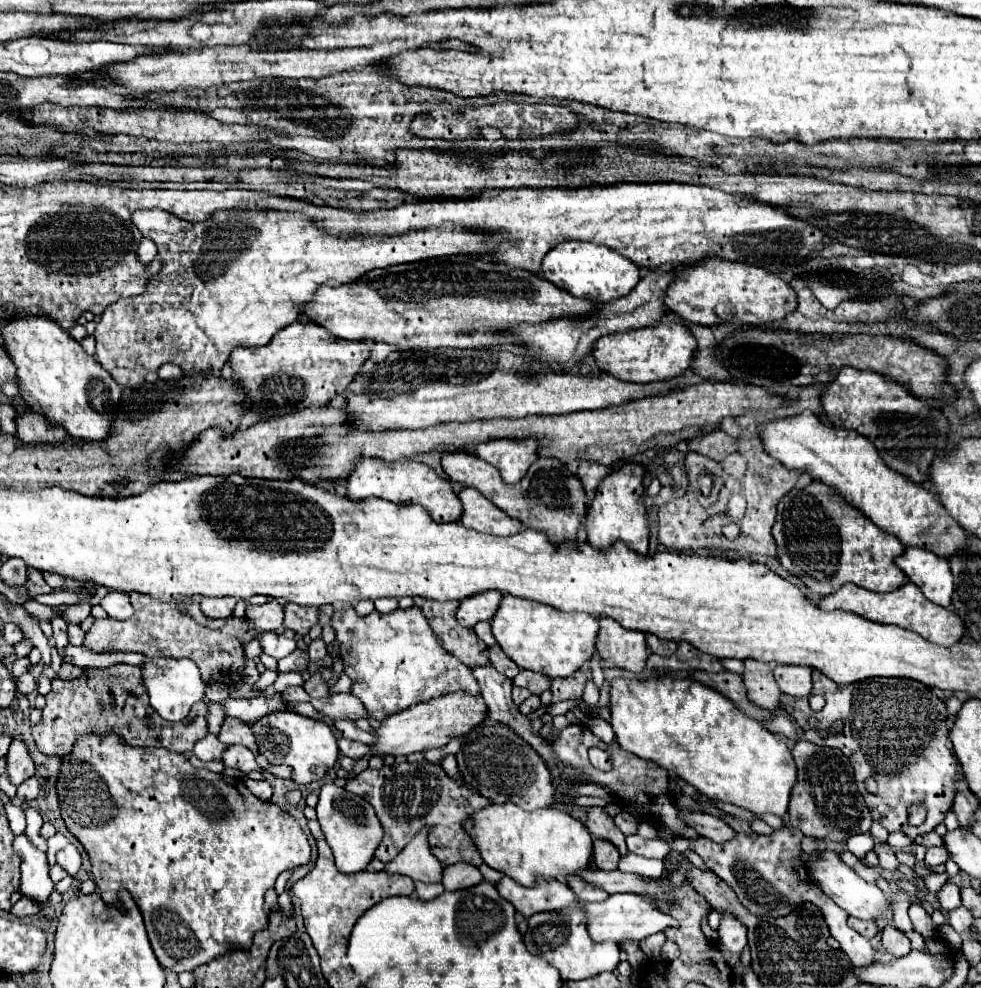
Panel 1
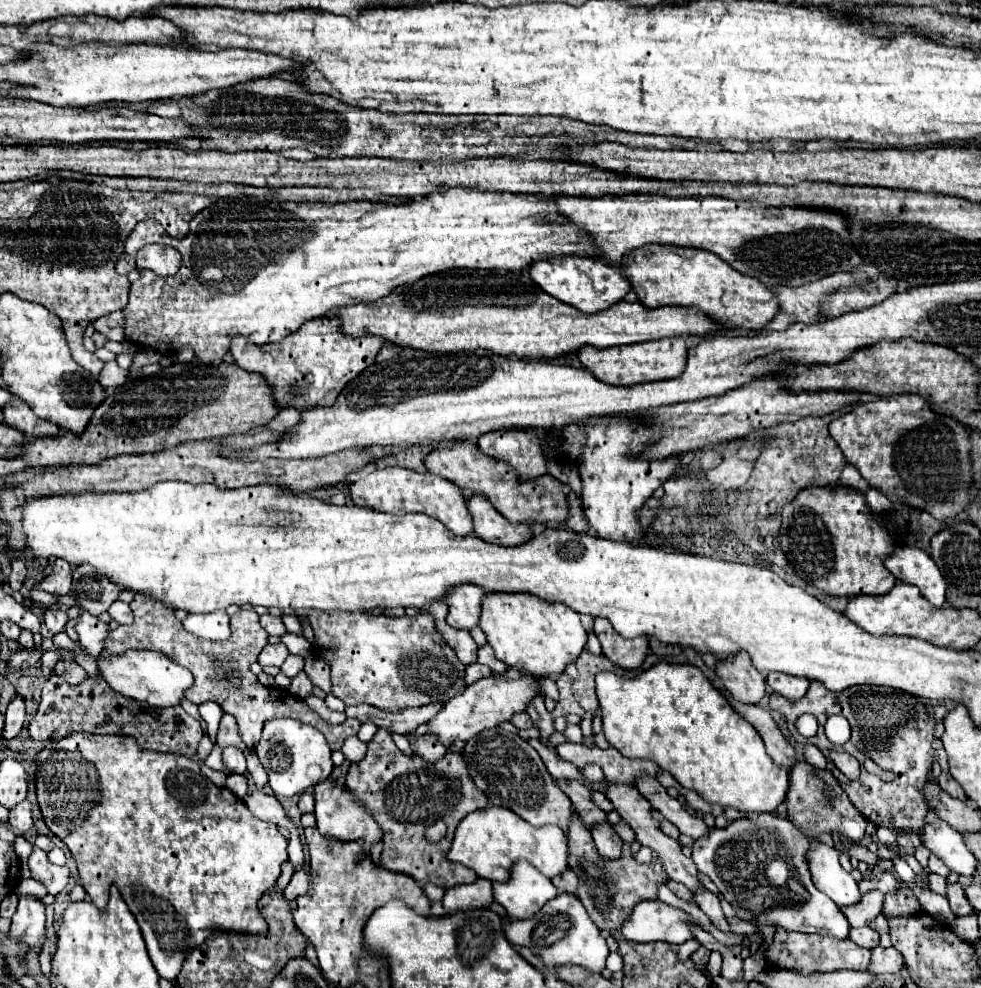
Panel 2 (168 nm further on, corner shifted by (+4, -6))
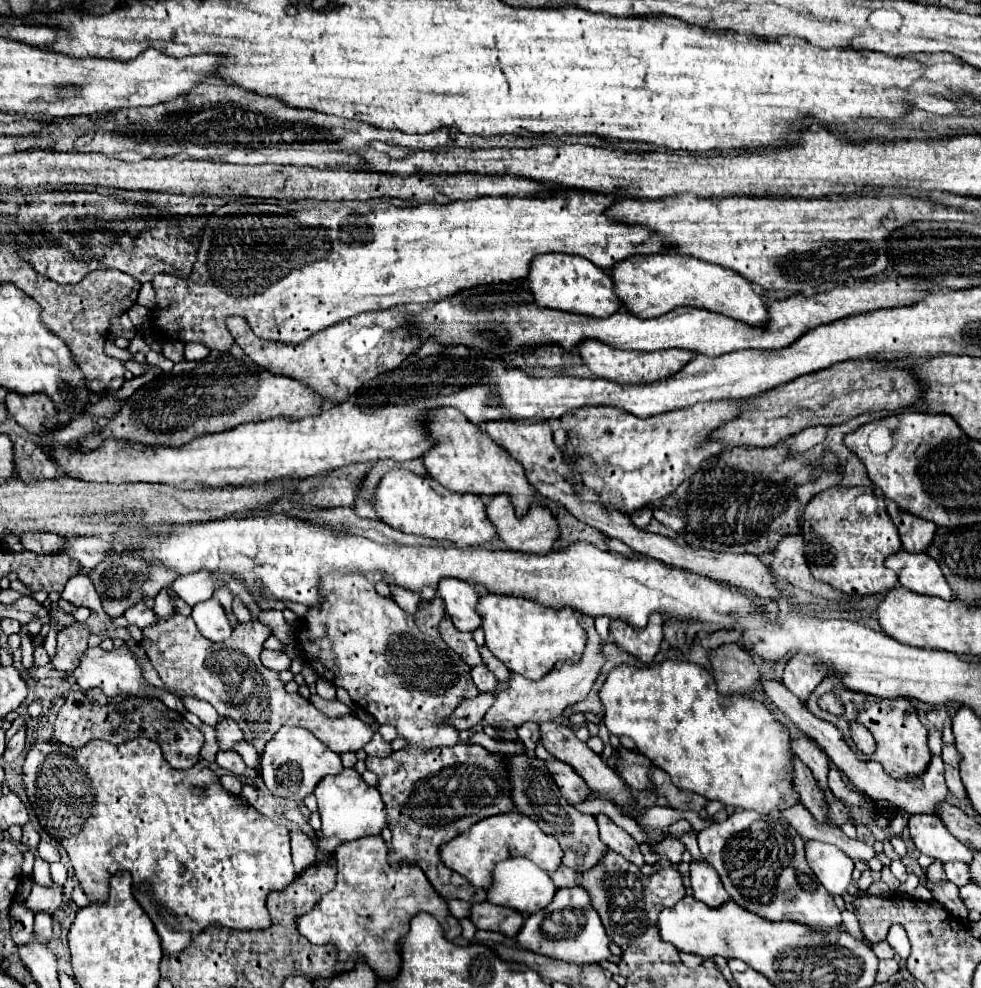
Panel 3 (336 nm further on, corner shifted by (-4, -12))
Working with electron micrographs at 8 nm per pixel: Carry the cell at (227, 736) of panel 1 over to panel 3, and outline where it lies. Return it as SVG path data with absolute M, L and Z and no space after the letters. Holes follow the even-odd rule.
M220 717L214 729L216 729L216 739L218 739L220 749L232 749L234 743L242 741L242 731L238 723L230 717Z

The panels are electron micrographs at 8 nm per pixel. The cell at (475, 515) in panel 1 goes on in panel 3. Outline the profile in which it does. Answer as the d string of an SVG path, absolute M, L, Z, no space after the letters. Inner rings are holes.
M496 495L492 497L492 501L488 503L486 507L486 513L488 513L488 519L496 525L498 529L498 537L508 545L508 549L512 551L524 551L524 553L548 553L552 543L560 537L560 527L558 527L558 521L556 517L552 515L552 511L548 509L548 505L544 503L538 503L538 501L532 501L528 511L524 515L516 515L514 511L514 505L510 501L508 495Z

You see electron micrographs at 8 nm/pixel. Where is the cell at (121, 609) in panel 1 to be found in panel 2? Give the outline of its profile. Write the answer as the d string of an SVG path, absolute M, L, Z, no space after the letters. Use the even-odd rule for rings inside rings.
M114 601L114 603L110 605L108 613L110 613L110 617L112 617L118 625L130 625L132 619L134 619L128 603L122 603L122 601Z

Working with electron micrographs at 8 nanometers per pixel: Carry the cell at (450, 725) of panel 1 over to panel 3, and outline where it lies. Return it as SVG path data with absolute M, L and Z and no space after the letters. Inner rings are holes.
M580 615L580 625L588 633L588 645L586 645L586 651L584 651L582 659L578 663L558 663L540 681L528 681L526 677L514 673L510 677L510 685L506 689L494 691L496 693L496 703L492 705L488 715L484 715L482 725L500 727L502 723L510 721L512 725L518 727L518 725L522 725L526 721L534 721L534 723L554 721L556 717L560 717L564 713L566 707L582 701L588 695L588 691L592 689L592 683L596 681L596 677L598 677L598 673L600 673L606 659L602 655L602 639L594 629L594 617Z

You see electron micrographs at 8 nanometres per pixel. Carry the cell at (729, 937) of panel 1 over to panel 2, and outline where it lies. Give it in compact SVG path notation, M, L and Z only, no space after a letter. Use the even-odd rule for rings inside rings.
M700 889L700 893L696 893L694 899L696 899L698 907L710 917L710 921L712 921L720 931L724 931L724 933L730 935L730 937L736 937L736 933L730 931L730 923L726 921L724 913L722 913L720 899L718 899L714 893L710 893L708 889Z

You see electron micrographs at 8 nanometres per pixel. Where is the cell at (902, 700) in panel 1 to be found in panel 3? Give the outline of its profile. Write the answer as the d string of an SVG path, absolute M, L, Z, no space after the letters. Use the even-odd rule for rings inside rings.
M828 675L828 677L814 689L814 693L808 697L806 707L808 707L816 717L822 717L822 719L830 721L832 725L836 725L836 727L842 731L844 741L846 741L862 759L878 761L878 763L884 767L884 771L886 771L890 777L894 777L894 779L900 779L900 777L906 777L906 775L920 775L920 773L928 767L928 761L930 761L930 757L932 757L932 753L930 753L930 749L928 749L928 729L920 723L914 705L912 705L908 699L904 699L904 697L880 699L880 697L874 697L874 695L868 695L868 693L850 691L850 689L846 689L846 687L842 685L842 681L840 681L838 675ZM828 691L836 693L836 695L844 701L844 707L846 707L844 717L834 717L834 715L830 715L830 713L826 713L826 711L822 711L822 709L818 707L818 703L816 703L818 697L820 697L822 693L828 693ZM850 721L862 723L862 725L874 735L876 751L874 751L870 757L864 757L864 755L856 749L856 745L854 745L854 741L852 741L852 737L850 737L850 729L848 729Z

